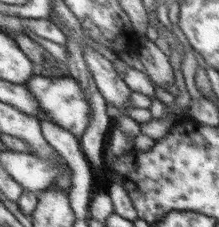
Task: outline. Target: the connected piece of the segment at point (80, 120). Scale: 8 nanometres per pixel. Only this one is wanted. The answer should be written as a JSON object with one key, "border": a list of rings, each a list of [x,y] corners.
{"border":[[[33,76],[24,86],[36,96],[46,119],[66,128],[77,138],[88,129],[92,108],[86,92],[72,76],[47,78]]]}

